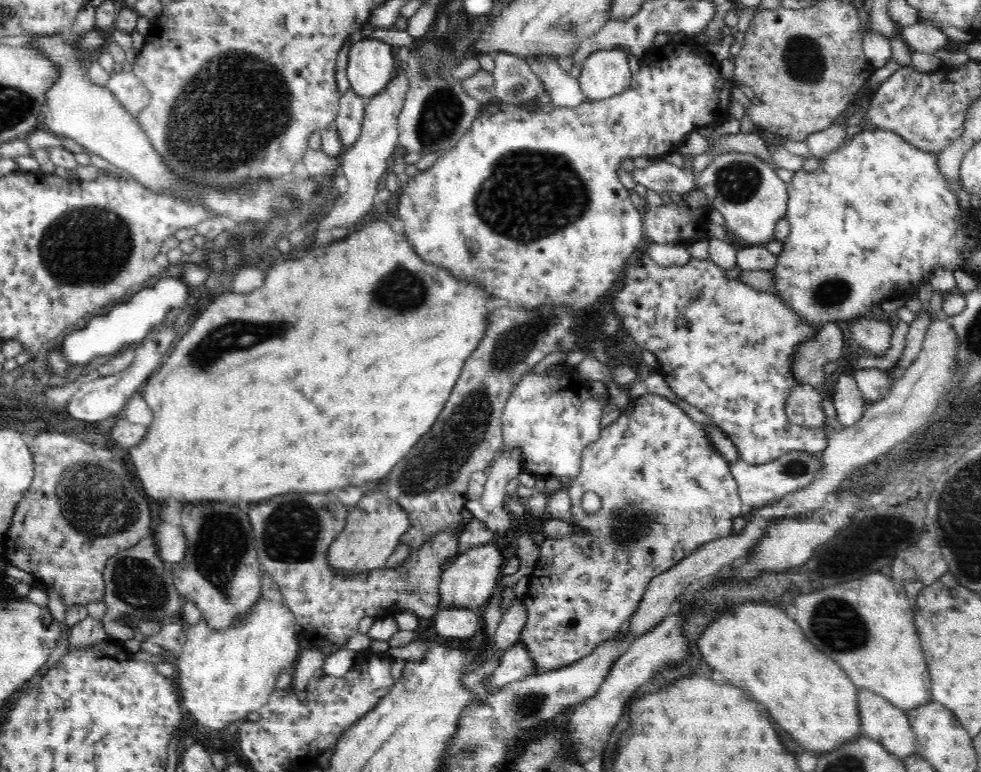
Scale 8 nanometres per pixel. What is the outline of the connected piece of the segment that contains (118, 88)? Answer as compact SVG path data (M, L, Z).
M133 71L112 72L106 87L132 116L138 116L151 103L150 91Z

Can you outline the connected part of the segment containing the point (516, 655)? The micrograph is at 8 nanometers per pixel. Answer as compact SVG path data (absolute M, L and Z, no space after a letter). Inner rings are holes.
M516 642L508 648L501 657L498 667L485 682L487 688L502 688L504 684L510 684L514 680L520 680L524 676L540 674L530 660L529 652L526 652L522 642Z

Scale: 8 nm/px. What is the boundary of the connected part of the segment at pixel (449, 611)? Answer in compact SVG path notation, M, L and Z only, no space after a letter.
M446 607L434 616L434 630L438 637L448 644L462 644L462 640L472 638L478 628L479 611L464 607Z

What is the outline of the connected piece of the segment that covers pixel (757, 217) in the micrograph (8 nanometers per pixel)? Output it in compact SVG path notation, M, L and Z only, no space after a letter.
M729 151L717 156L707 168L699 173L698 184L718 212L722 214L730 234L730 241L746 242L752 246L765 245L773 241L774 228L780 218L786 217L788 210L788 187L784 180L776 174L770 164L751 153Z

